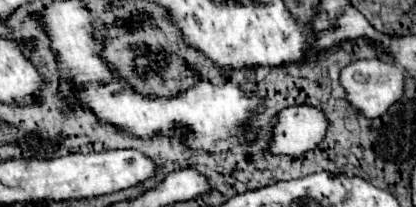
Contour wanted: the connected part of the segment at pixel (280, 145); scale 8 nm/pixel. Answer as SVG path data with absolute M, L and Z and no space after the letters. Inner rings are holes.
M296 105L278 113L278 125L274 127L274 139L270 143L272 153L302 155L316 149L328 133L328 117L322 109L312 105Z

